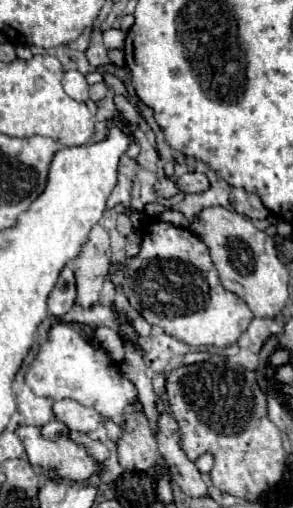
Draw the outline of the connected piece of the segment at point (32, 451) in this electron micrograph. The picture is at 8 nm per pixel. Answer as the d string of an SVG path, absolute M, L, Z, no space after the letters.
M18 427L16 429L16 435L22 439L24 443L24 449L26 449L26 455L28 455L28 461L32 465L38 465L42 469L48 469L48 471L54 471L56 477L60 479L68 479L68 481L86 481L90 479L94 473L100 473L104 469L104 465L100 461L96 461L94 457L90 457L90 453L86 451L86 447L82 443L76 443L72 441L68 435L60 433L56 439L46 439L42 437L40 433L40 427Z

